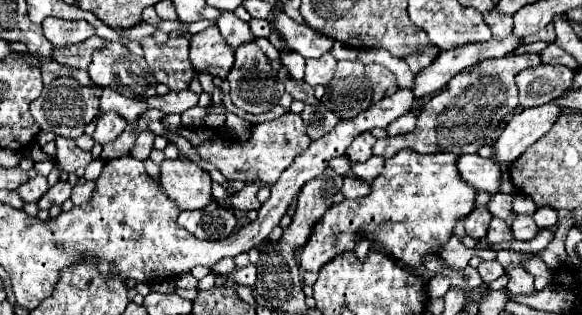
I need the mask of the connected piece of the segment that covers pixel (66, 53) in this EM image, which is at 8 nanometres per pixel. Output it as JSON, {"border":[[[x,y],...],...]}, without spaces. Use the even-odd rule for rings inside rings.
{"border":[[[93,35],[87,41],[81,41],[79,45],[69,45],[69,47],[53,47],[53,59],[57,59],[59,63],[67,63],[71,67],[79,67],[79,69],[87,69],[91,63],[91,51],[99,45],[103,45],[105,39]]]}

